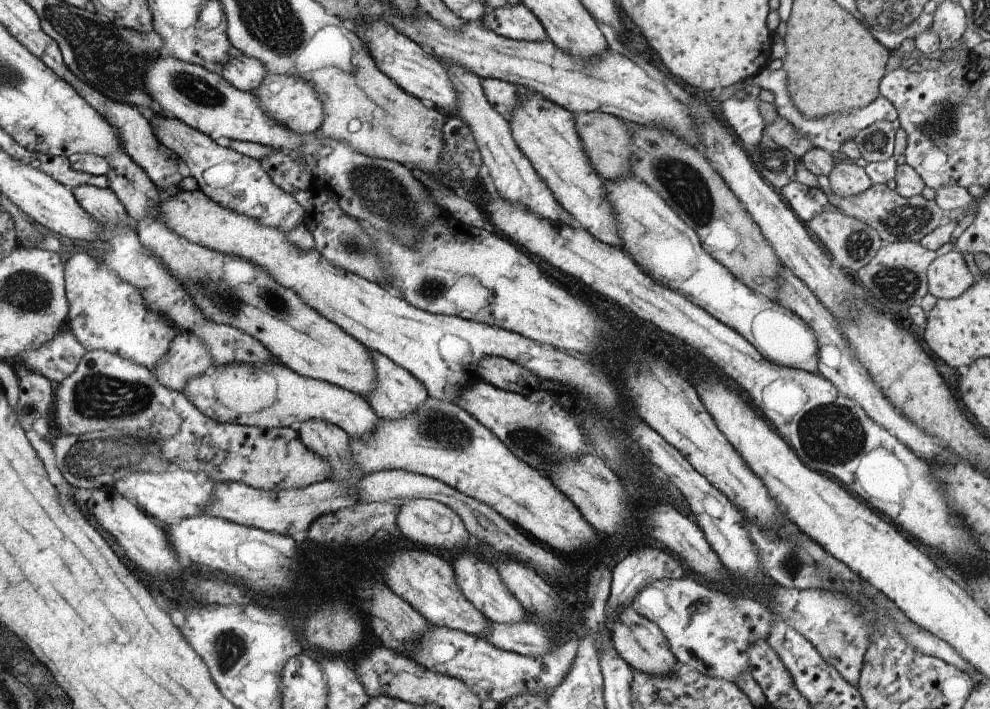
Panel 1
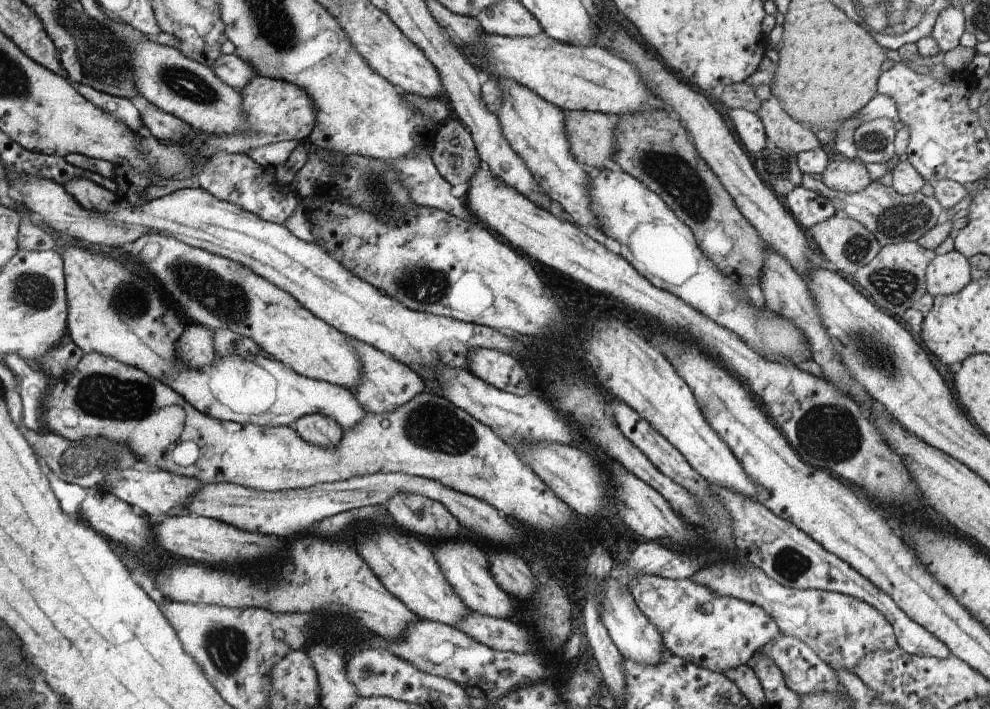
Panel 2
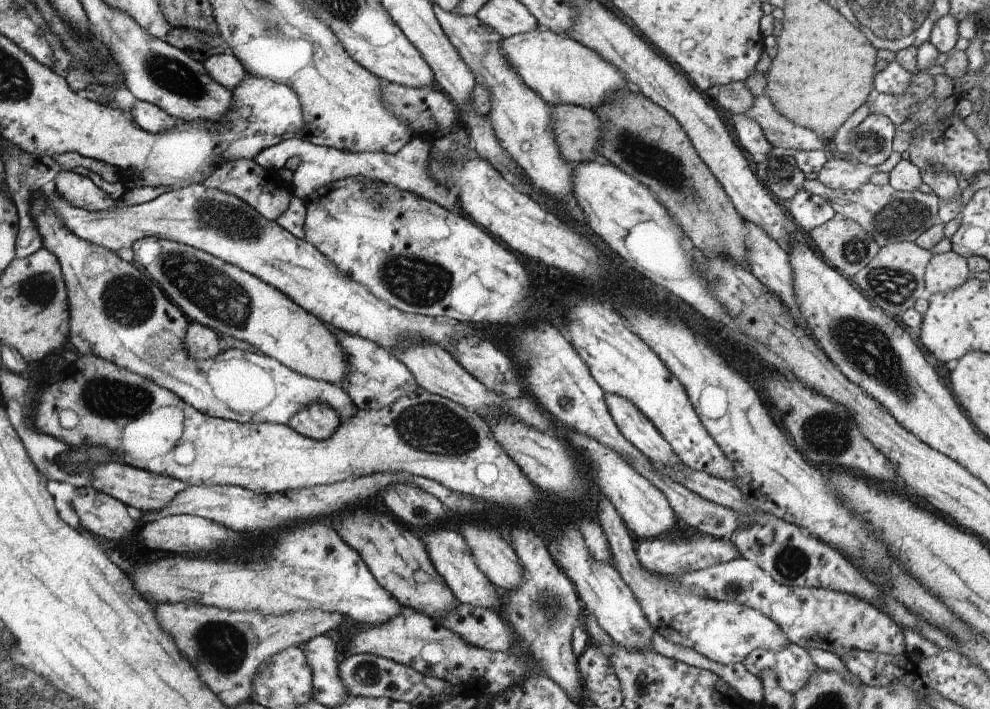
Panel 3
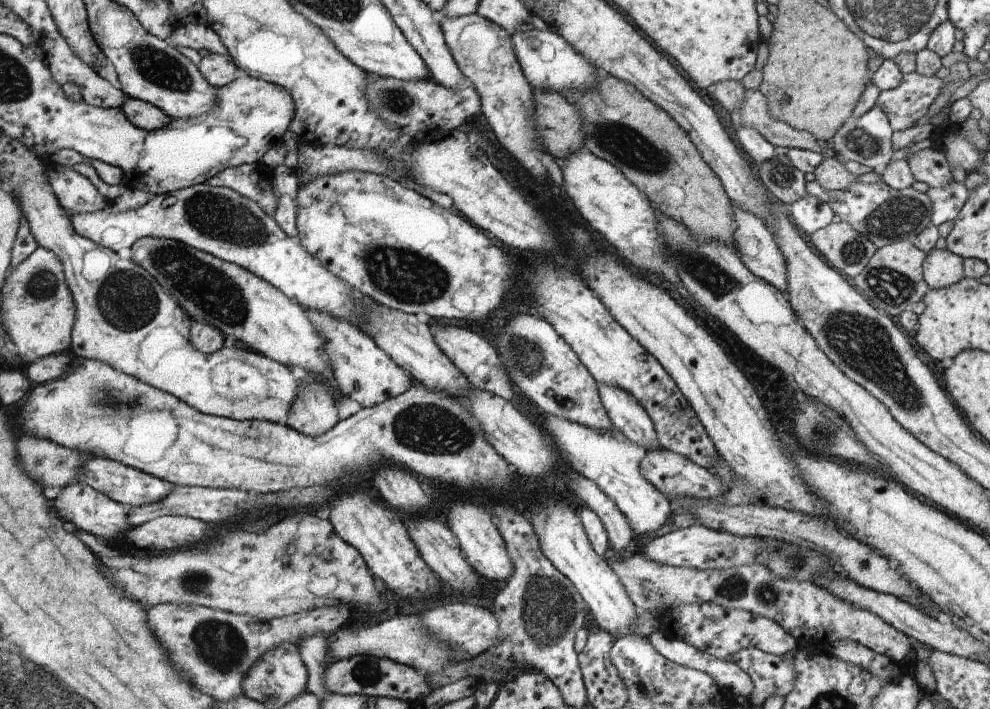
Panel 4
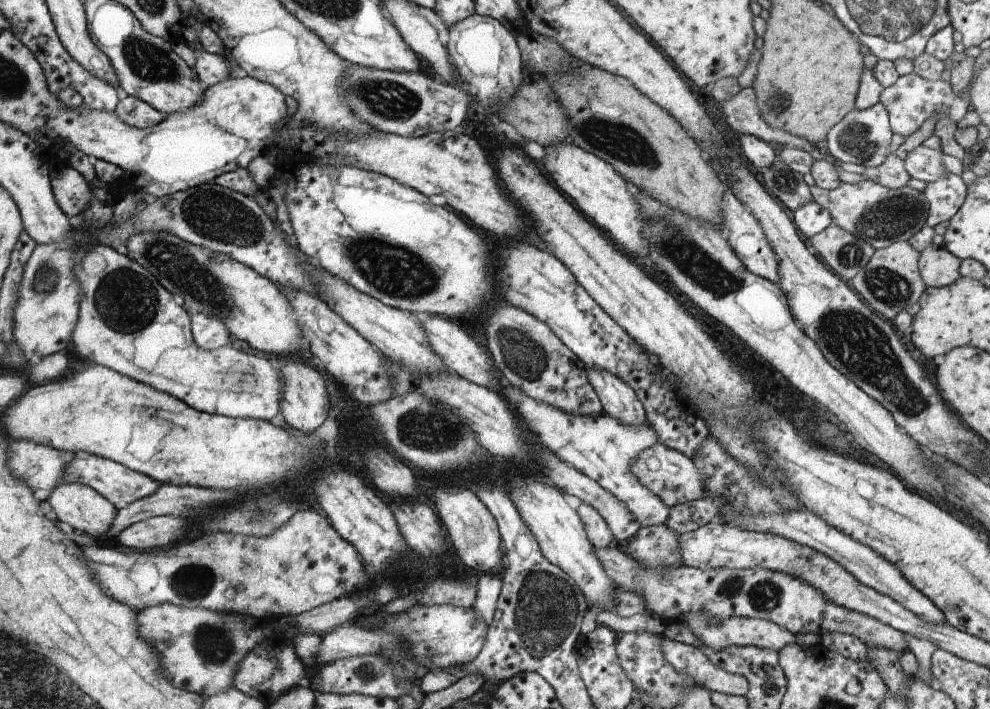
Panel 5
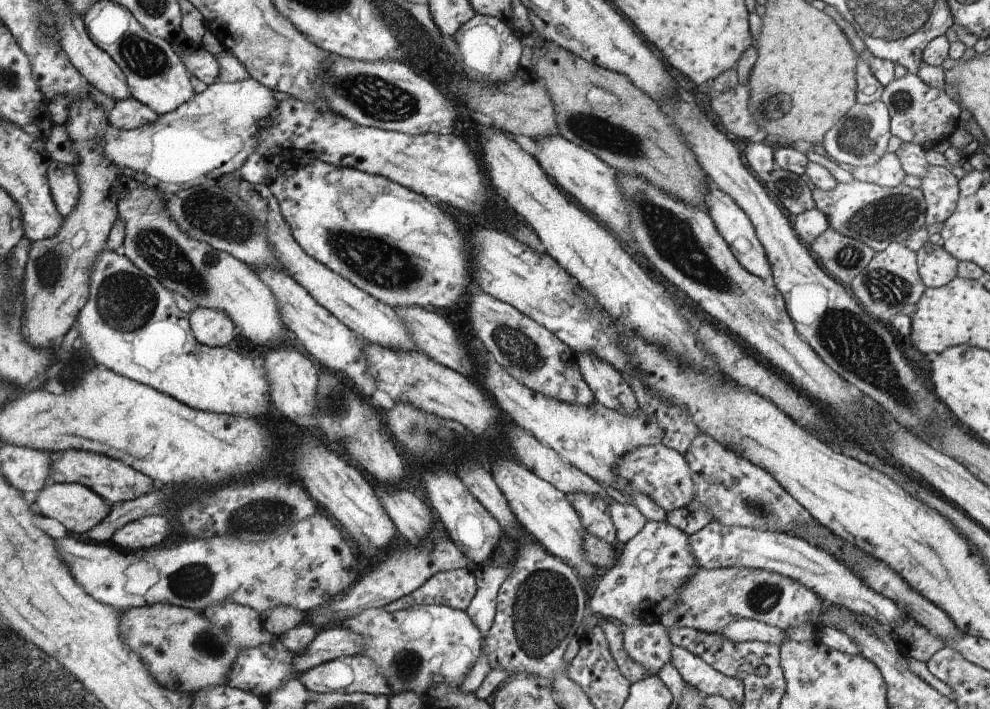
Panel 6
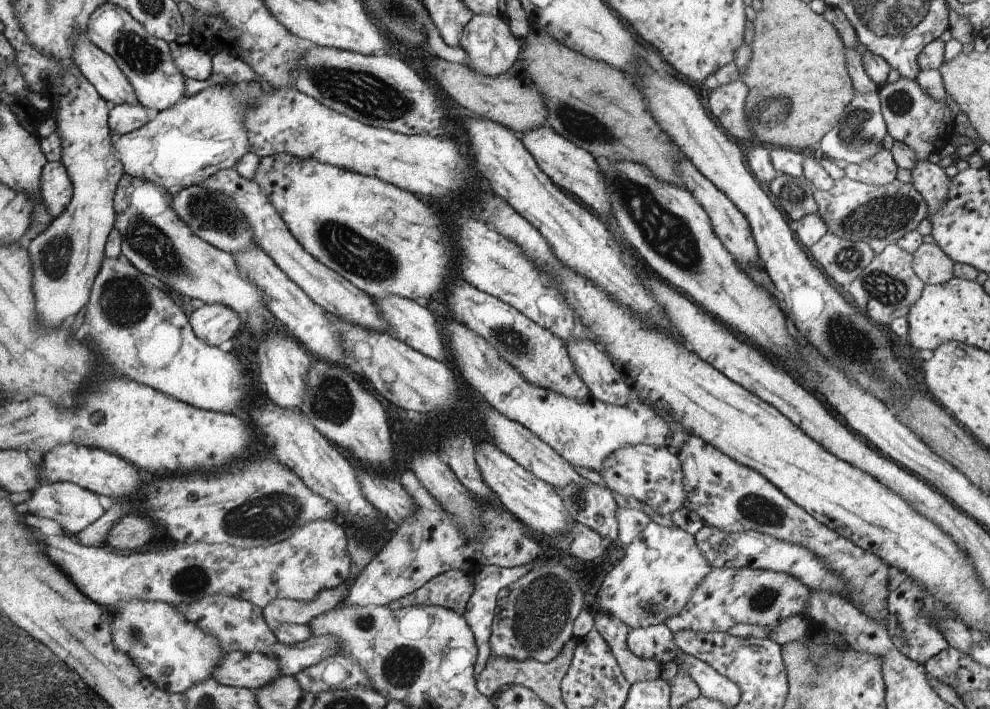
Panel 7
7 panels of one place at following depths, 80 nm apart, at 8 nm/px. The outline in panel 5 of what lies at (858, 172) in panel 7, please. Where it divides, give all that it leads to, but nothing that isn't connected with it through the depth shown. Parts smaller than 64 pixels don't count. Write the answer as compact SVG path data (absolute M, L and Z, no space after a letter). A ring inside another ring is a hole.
M892 152L877 167L866 167L862 175L866 180L889 189L905 187L911 178L906 172L904 161Z

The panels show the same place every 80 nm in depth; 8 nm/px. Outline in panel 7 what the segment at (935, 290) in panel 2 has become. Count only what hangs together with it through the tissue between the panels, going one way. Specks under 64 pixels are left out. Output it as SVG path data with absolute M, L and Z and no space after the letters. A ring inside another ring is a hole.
M934 242L922 243L912 256L914 272L925 285L944 284L955 276L955 262Z

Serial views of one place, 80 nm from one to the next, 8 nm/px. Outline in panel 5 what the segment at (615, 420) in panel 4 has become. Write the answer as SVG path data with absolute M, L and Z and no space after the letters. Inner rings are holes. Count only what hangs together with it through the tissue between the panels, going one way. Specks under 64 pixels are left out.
M594 367L586 368L586 372L592 388L595 388L600 399L604 412L630 426L646 423L647 416L641 400L623 379L613 372Z

